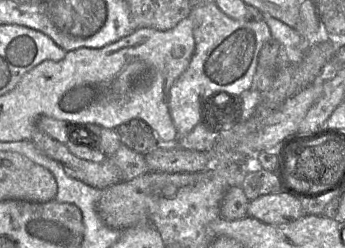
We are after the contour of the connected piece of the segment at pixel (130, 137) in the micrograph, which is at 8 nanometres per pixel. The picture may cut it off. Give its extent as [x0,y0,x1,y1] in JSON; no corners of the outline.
[115,120,161,154]

